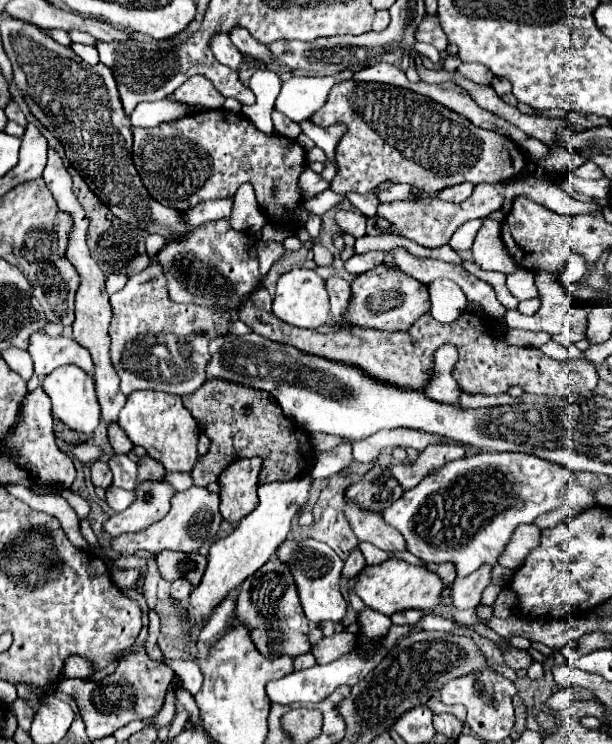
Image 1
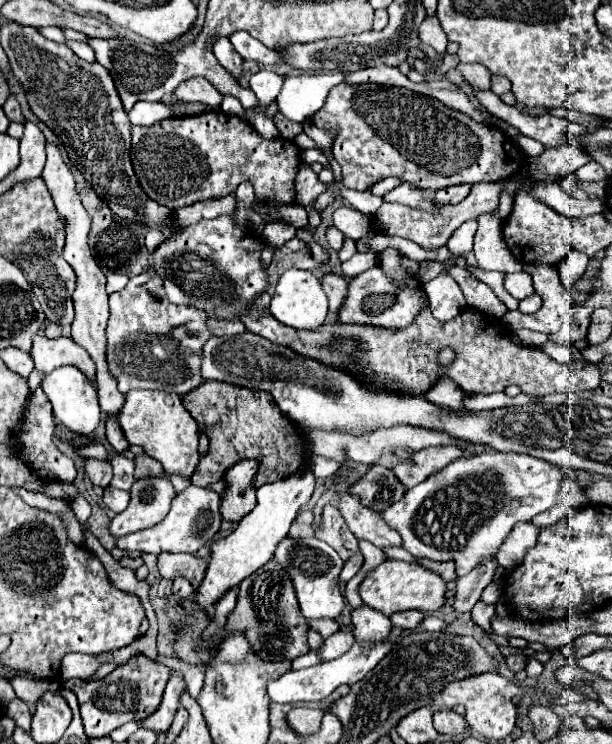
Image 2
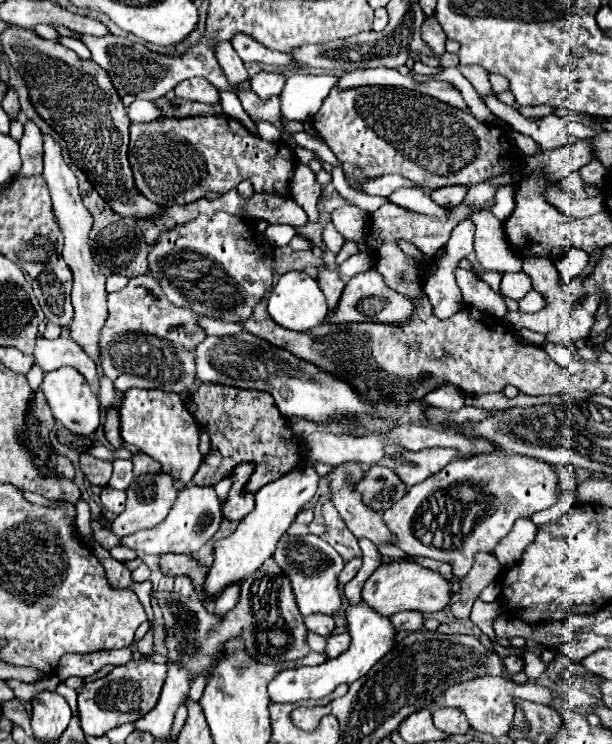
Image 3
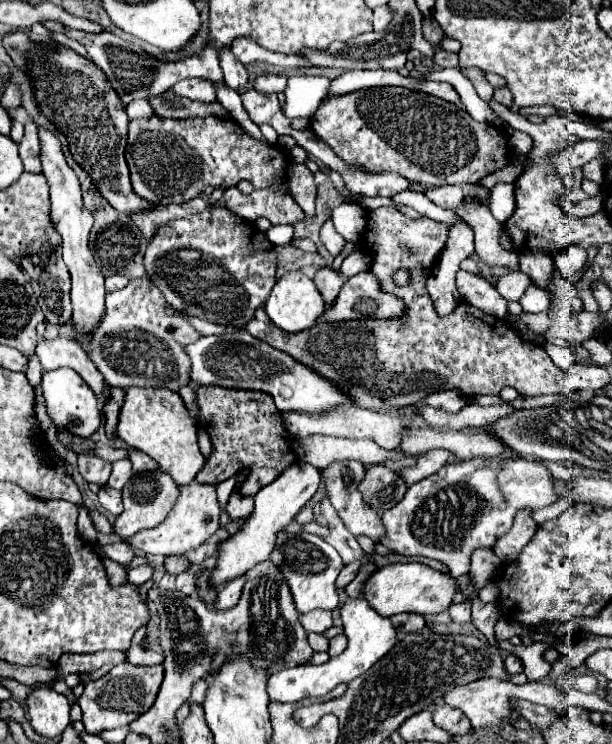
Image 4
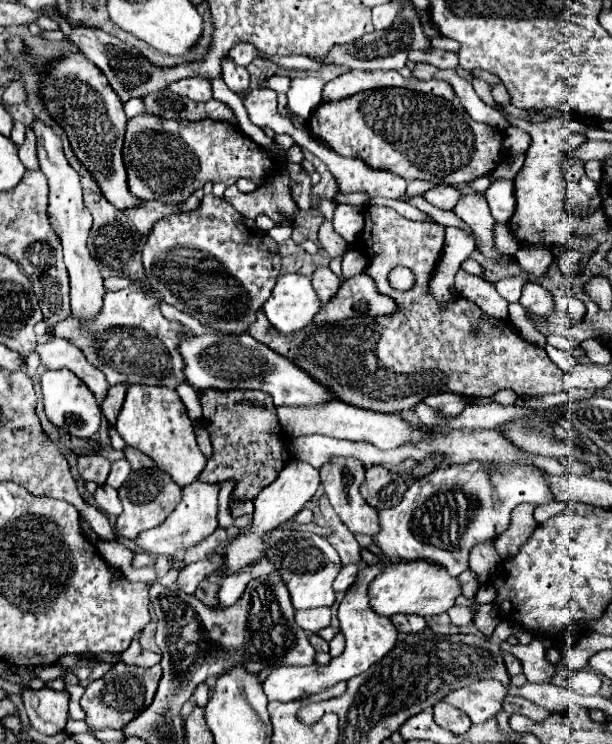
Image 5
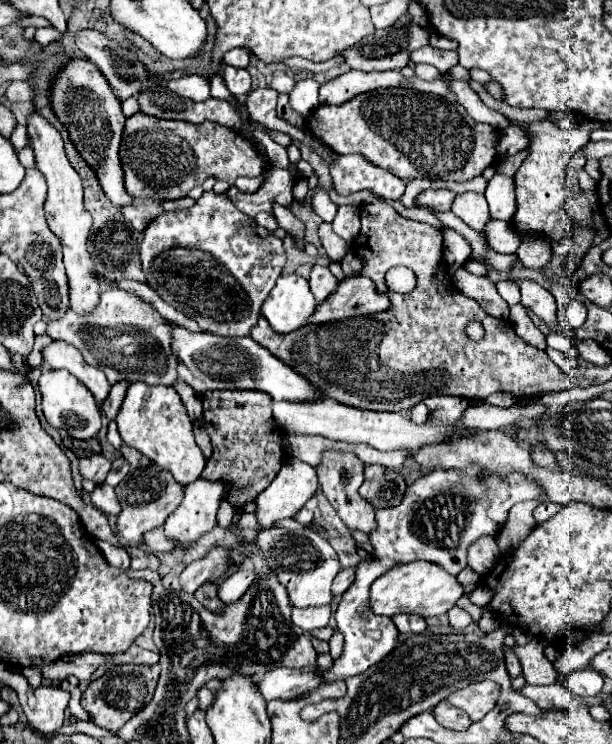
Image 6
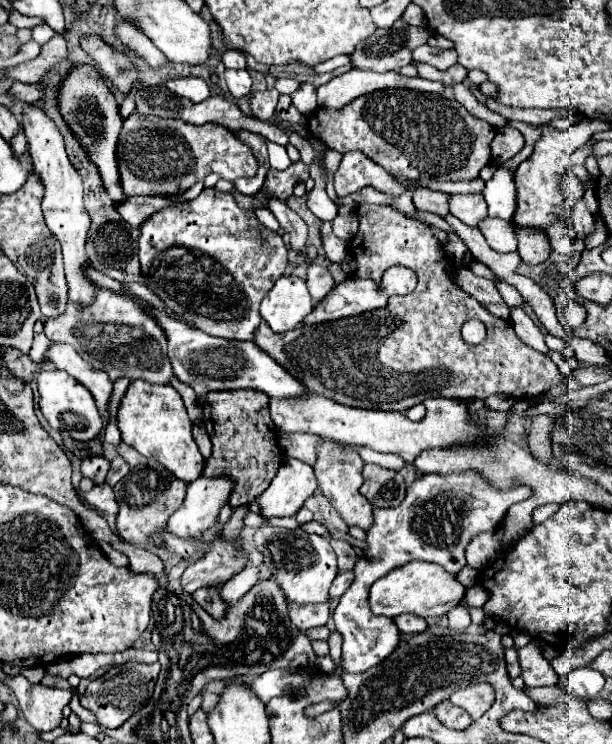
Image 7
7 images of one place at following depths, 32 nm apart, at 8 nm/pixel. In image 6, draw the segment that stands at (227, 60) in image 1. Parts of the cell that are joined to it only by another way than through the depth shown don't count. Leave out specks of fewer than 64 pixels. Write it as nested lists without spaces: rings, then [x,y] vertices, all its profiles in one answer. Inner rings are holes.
[[[222,64],[224,66],[224,82],[228,86],[228,90],[234,94],[234,96],[244,96],[250,92],[250,74],[248,70],[244,68],[234,68],[234,66],[228,66],[228,64]]]

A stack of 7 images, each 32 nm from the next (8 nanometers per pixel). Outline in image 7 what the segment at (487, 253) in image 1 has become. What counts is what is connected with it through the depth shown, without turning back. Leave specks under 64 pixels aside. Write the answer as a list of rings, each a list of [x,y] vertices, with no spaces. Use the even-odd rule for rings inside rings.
[[[452,194],[450,212],[464,224],[478,228],[478,224],[488,216],[488,206],[482,194]]]

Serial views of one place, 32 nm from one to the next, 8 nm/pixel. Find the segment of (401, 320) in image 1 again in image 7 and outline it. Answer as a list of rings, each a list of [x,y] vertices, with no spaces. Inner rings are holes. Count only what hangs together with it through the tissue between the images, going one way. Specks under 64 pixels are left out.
[[[346,278],[322,302],[316,304],[312,316],[308,316],[304,324],[332,322],[364,312],[374,312],[386,308],[388,296],[388,290],[384,286],[378,286],[374,280]]]

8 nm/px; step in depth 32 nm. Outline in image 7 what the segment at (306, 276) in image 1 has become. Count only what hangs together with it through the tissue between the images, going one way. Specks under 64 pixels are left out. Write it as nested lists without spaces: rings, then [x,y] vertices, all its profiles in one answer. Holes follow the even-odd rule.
[[[280,276],[266,294],[260,314],[274,332],[294,330],[314,310],[306,282],[296,276]]]

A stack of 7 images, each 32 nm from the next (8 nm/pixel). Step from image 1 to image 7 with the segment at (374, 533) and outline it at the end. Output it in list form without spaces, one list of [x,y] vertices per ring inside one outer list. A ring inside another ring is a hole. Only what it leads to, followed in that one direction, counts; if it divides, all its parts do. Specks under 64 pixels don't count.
[[[326,440],[326,444],[322,444],[318,448],[318,460],[314,464],[314,472],[318,478],[318,486],[322,490],[322,494],[328,498],[328,502],[336,508],[336,512],[340,514],[340,518],[348,524],[348,526],[358,526],[364,532],[372,526],[372,504],[368,504],[368,500],[358,492],[358,488],[362,486],[362,468],[364,462],[362,458],[356,454],[354,448],[340,448],[338,444]]]

